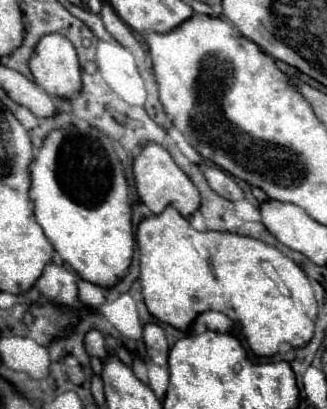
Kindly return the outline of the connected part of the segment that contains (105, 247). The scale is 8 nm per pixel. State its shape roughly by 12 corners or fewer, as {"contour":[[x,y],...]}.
{"contour":[[50,132],[34,216],[82,280],[116,286],[134,254],[108,136]]}

